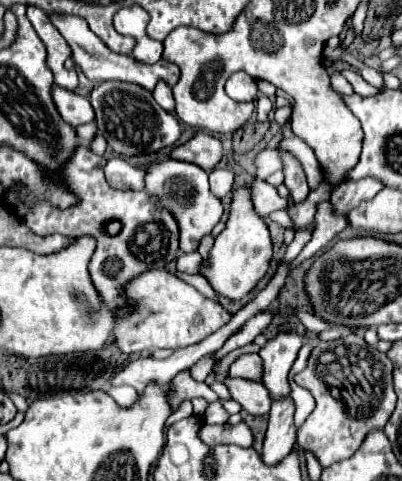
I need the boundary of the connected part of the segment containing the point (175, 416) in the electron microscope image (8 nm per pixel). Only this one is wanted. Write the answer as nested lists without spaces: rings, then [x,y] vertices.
[[[183,401],[181,405],[179,405],[179,409],[175,411],[175,413],[171,413],[171,417],[167,419],[167,427],[171,427],[173,423],[177,423],[177,421],[181,421],[181,419],[185,419],[185,417],[191,417],[193,415],[193,405],[191,405],[191,401]]]

